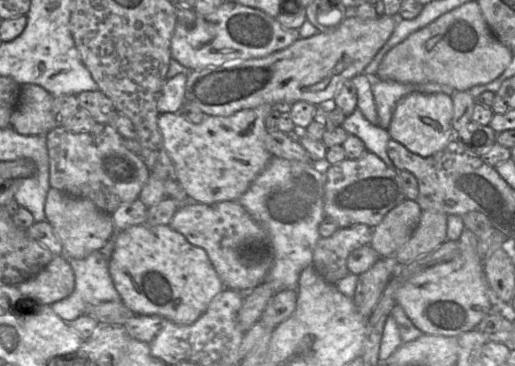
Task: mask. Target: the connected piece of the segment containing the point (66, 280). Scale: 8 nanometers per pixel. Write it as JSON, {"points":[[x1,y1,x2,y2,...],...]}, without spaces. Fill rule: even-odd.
{"points":[[56,255,39,273,17,288,42,304,51,305,74,291,75,273,65,255]]}

